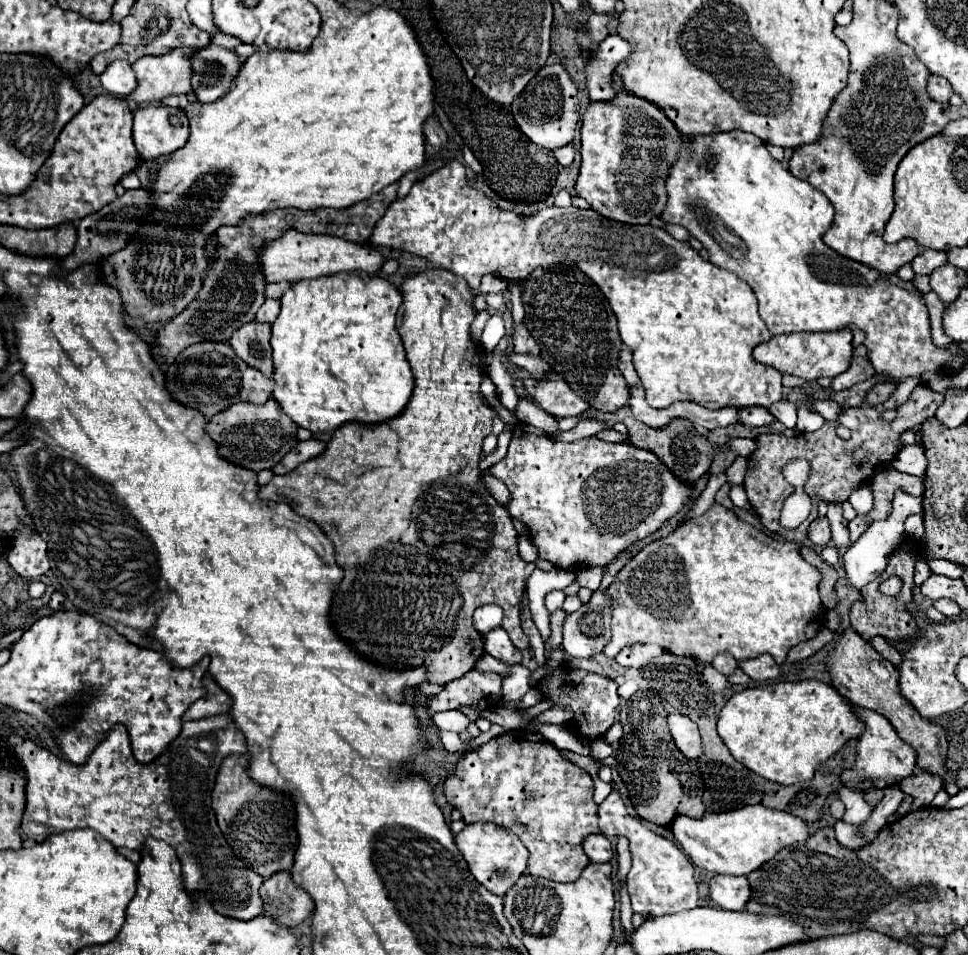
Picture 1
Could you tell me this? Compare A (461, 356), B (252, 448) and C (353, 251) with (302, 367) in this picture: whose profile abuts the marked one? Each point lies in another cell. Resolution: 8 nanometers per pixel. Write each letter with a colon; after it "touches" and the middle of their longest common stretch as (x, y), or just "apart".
A: touches (411, 371)
B: touches (285, 413)
C: touches (335, 274)

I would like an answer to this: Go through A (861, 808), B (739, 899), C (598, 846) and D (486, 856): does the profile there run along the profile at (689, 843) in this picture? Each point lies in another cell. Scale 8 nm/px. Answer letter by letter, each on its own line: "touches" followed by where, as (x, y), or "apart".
A: apart
B: touches (728, 874)
C: apart
D: apart

